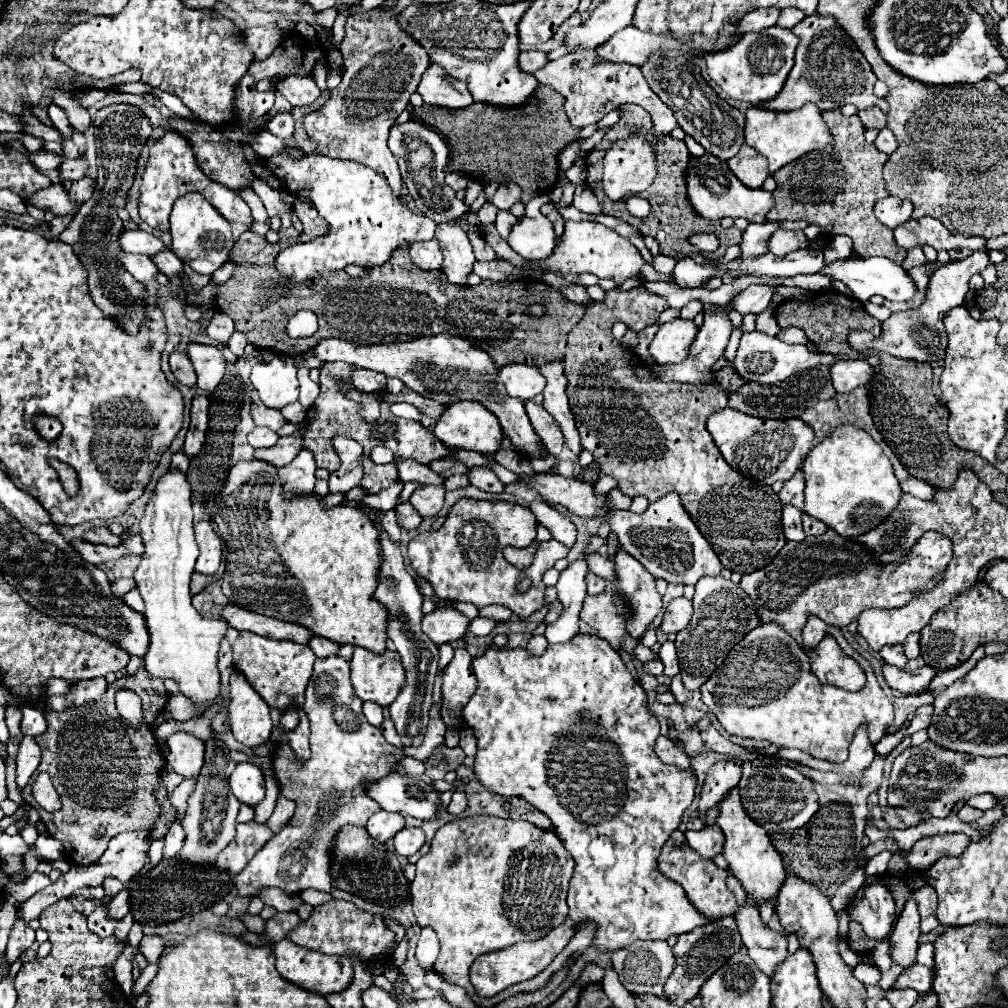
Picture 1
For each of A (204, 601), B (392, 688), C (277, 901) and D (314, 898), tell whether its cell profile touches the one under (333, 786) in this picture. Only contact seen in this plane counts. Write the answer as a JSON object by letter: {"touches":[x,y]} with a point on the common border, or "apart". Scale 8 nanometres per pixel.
{"A":"apart","B":{"touches":[351,685]},"C":{"touches":[279,889]},"D":{"touches":[314,889]}}

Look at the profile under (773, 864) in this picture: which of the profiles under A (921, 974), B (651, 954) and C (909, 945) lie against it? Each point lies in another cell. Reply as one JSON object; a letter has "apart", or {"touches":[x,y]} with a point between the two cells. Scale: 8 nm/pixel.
{"A":"apart","B":"apart","C":"apart"}

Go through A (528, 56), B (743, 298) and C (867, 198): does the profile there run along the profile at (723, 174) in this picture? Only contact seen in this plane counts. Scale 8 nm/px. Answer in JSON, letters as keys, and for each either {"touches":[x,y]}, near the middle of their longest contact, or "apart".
{"A":"apart","B":"apart","C":{"touches":[772,206]}}

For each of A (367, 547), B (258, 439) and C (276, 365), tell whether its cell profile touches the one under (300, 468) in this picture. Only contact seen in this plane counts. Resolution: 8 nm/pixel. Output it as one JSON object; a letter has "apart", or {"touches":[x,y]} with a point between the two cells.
{"A":{"touches":[282,492]},"B":"apart","C":"apart"}

